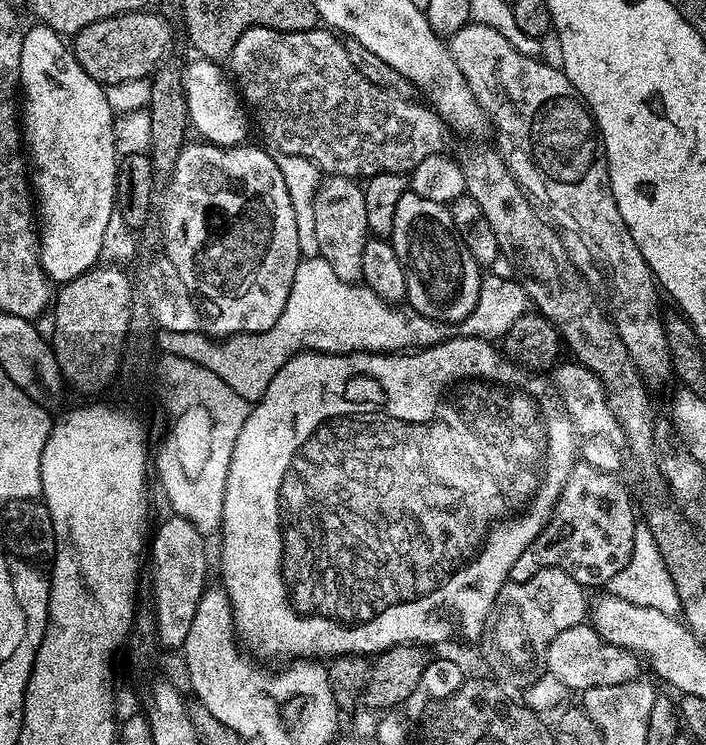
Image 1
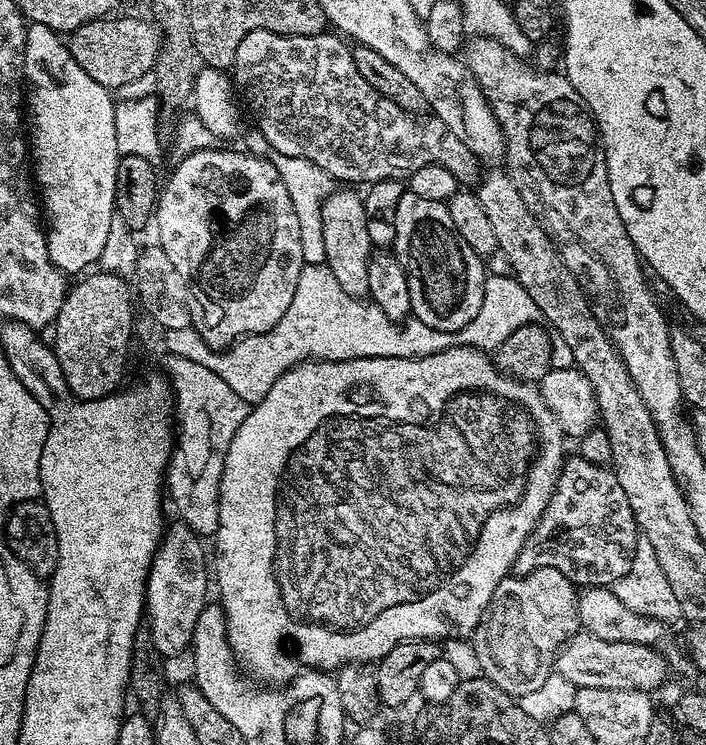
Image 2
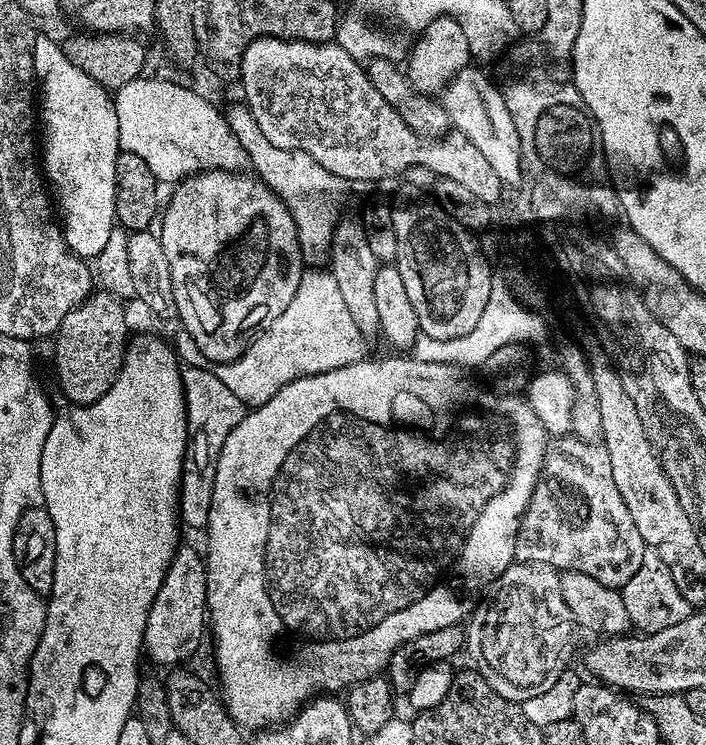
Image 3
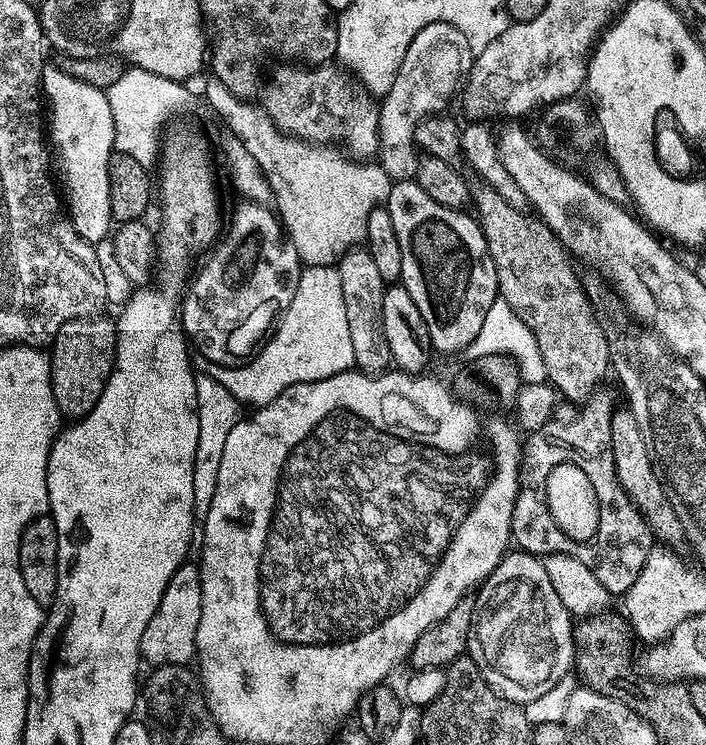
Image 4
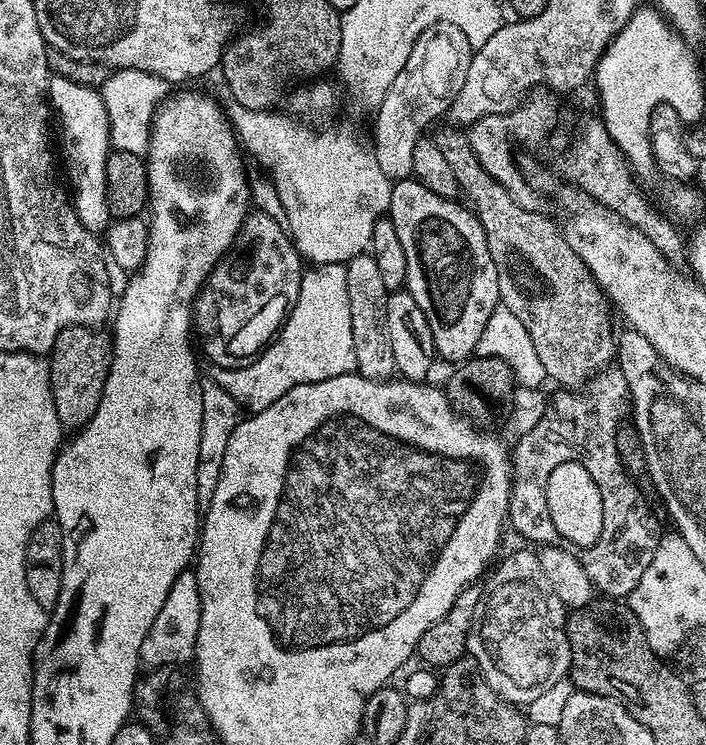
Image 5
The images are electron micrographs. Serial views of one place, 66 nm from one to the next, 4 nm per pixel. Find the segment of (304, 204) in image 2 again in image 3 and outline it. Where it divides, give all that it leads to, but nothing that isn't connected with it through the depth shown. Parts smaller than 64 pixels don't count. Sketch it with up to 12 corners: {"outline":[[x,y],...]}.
{"outline":[[247,104],[226,115],[290,210],[305,265],[327,265],[349,181],[272,146]]}

